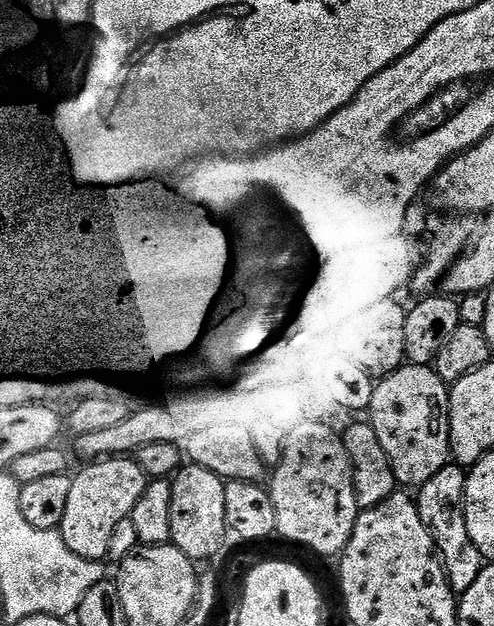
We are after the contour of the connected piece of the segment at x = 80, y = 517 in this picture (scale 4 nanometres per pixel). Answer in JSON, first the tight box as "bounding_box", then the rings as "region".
{"bounding_box":[58,457,150,561],"region":[[[108,457],[103,461],[96,461],[91,465],[81,467],[84,468],[77,475],[71,476],[70,497],[66,500],[66,517],[62,517],[62,525],[58,530],[71,552],[76,553],[78,557],[104,561],[108,559],[110,537],[114,537],[114,529],[118,529],[122,521],[131,519],[134,505],[138,505],[138,499],[142,497],[150,480],[132,457]]]}

